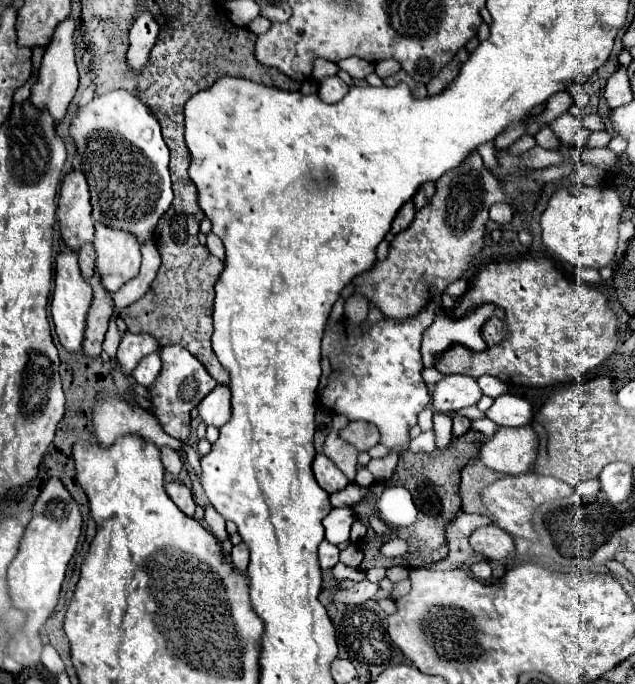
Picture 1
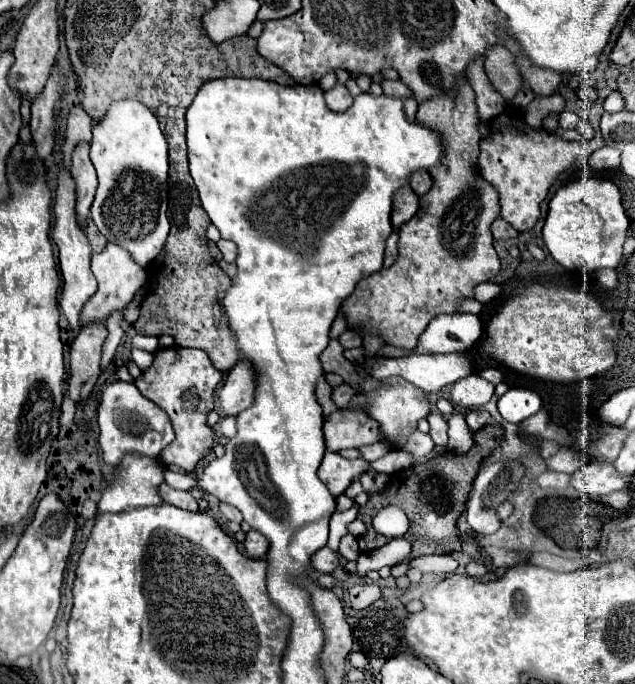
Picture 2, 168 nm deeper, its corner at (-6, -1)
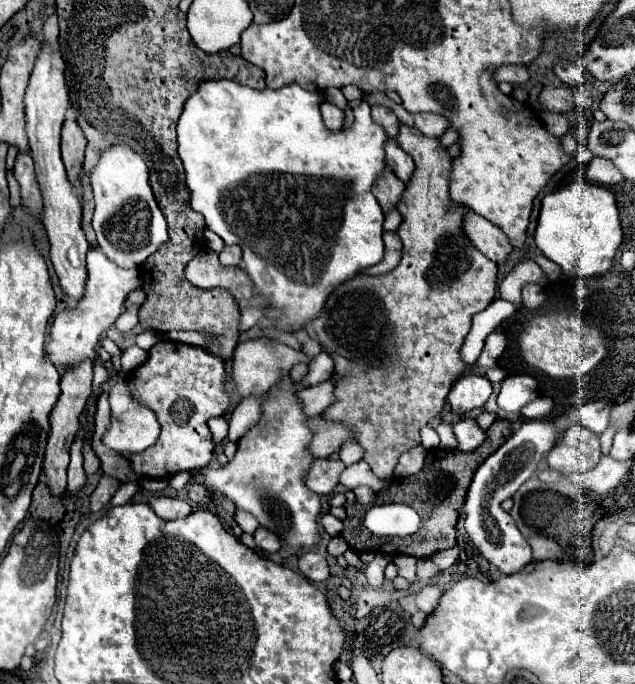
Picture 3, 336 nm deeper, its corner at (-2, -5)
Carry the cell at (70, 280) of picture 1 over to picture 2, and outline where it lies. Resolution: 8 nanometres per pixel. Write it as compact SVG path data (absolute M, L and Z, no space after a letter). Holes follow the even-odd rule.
M59 162L59 172L57 172L57 196L55 196L55 226L53 226L53 240L59 248L59 266L61 266L61 276L63 276L63 292L59 306L65 312L67 320L71 326L79 326L79 314L85 306L85 302L97 292L97 280L91 272L91 244L89 238L83 230L83 226L77 226L77 216L75 216L75 182L69 174L69 168L65 162Z

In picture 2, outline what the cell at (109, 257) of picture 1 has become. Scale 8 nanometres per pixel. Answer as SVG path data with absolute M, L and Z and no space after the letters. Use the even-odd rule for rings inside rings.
M111 242L105 246L103 252L93 254L91 270L99 282L99 290L83 306L81 326L87 326L91 322L105 322L113 312L127 306L133 300L135 292L145 284L145 270L139 264L135 264L133 258L129 258L129 254L125 254L125 250L121 250L121 246L111 244Z

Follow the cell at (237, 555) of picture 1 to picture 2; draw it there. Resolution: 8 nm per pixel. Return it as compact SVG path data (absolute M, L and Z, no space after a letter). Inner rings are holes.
M251 530L247 532L247 540L245 540L245 554L249 558L265 558L267 556L267 550L269 550L269 540L259 534L257 530Z

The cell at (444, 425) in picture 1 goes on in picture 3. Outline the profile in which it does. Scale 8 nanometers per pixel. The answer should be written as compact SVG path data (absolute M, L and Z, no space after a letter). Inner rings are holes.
M461 418L457 424L453 424L453 432L459 442L457 448L461 452L471 452L485 440L485 432L481 432L481 428L477 428L477 422L471 418Z

